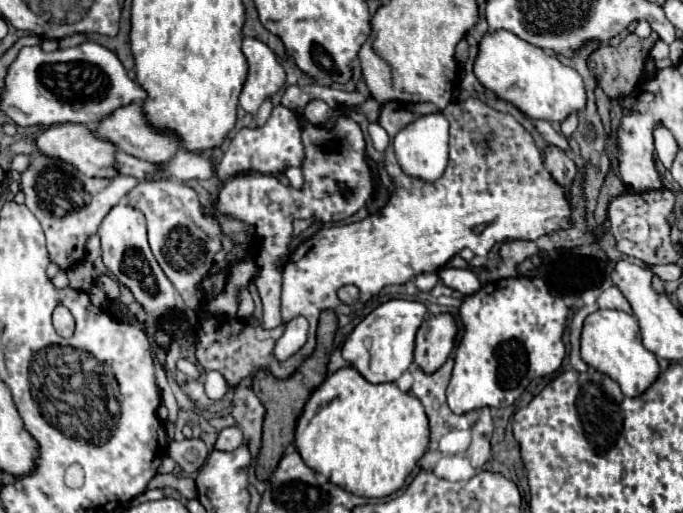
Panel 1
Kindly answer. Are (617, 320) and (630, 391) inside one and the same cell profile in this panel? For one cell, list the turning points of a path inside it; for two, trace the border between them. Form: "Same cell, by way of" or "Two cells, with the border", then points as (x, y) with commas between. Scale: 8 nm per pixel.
Same cell, by way of (616, 358), (629, 384)

